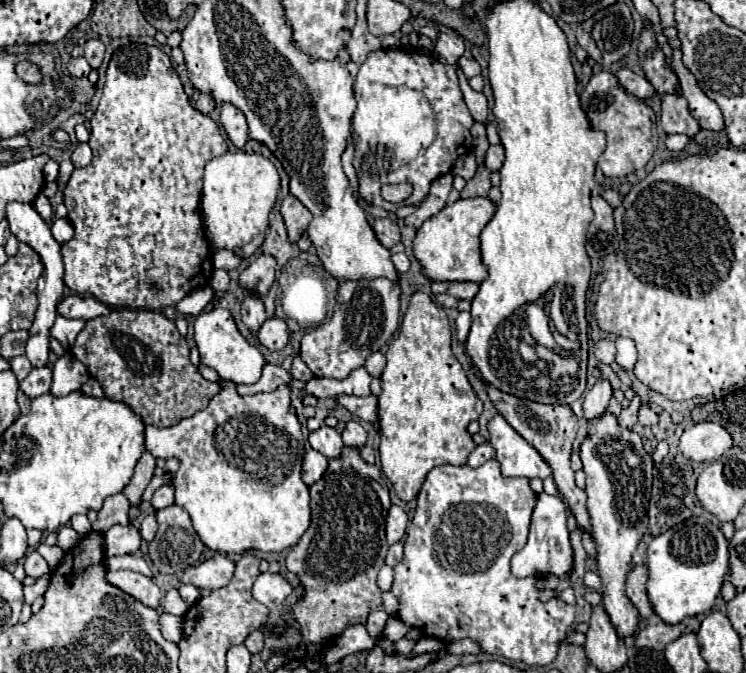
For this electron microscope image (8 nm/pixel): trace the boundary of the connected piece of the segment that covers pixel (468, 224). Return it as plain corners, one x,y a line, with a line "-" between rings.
488,198
458,200
428,218
416,232
412,254
422,266
422,274
434,282
482,282
488,272
480,260
480,232
494,216
496,206

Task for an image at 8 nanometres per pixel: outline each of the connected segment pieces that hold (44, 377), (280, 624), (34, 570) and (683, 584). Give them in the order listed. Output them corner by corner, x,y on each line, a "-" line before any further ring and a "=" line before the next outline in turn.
48,366
44,368
34,368
22,382
20,382
20,390
32,400
38,398
42,394
50,392
50,382
52,382
52,370
=
264,572
254,582
252,594
258,602
268,606
268,610
270,610
268,628
272,628
272,634
276,634
276,636
280,636
286,628
284,620
280,616
280,610
282,610
282,604
290,592
292,592
292,586
280,574
=
32,550
32,552
28,552
26,558
24,558
24,570
26,570
28,576
40,578
40,576
44,576
44,574
50,572
50,566
46,564
46,560
44,560
36,550
=
692,516
686,522
670,528
668,532
656,536
650,542
646,564
648,564
648,574
650,574
646,590
648,590
648,598
656,616
660,616
662,622
666,624
678,624
686,616
708,612
714,606
716,596
720,594
720,588
724,582
724,574
728,572
728,542
722,530
716,524
712,524
706,516

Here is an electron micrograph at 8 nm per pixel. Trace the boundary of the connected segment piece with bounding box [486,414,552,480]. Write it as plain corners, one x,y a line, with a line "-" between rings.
500,414
490,418
486,428
490,444
496,450
502,476
528,476
544,480
552,474
550,466
536,452
536,448
532,448

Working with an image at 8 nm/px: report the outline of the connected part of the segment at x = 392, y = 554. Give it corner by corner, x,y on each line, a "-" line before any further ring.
396,542
396,544
392,544
390,548
388,548
388,556
386,556
386,564
388,566
396,566
400,560
404,558
404,544
402,542

